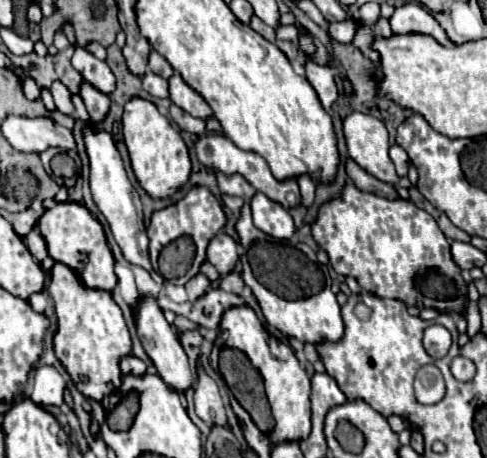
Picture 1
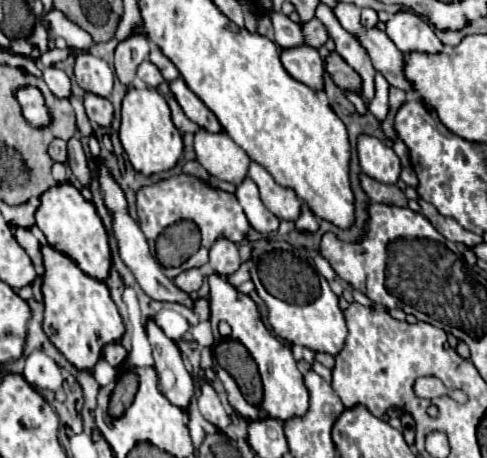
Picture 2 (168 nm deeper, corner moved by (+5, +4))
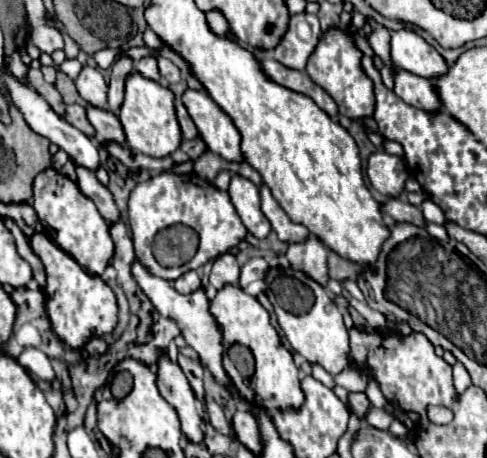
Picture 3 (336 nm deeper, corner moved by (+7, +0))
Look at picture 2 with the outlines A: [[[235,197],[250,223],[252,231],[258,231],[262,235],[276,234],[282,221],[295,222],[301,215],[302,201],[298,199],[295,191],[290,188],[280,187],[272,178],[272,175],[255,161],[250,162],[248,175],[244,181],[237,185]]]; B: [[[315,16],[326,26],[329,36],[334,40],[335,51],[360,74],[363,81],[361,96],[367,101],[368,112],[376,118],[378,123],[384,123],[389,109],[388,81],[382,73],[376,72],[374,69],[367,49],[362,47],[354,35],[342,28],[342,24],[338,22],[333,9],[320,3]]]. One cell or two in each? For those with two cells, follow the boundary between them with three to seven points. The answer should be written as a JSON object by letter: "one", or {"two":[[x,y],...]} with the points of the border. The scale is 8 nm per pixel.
{"A":{"two":[[247,177],[257,187],[261,202],[281,221]]},"B":{"two":[[377,72],[374,75],[374,96],[367,102]]}}

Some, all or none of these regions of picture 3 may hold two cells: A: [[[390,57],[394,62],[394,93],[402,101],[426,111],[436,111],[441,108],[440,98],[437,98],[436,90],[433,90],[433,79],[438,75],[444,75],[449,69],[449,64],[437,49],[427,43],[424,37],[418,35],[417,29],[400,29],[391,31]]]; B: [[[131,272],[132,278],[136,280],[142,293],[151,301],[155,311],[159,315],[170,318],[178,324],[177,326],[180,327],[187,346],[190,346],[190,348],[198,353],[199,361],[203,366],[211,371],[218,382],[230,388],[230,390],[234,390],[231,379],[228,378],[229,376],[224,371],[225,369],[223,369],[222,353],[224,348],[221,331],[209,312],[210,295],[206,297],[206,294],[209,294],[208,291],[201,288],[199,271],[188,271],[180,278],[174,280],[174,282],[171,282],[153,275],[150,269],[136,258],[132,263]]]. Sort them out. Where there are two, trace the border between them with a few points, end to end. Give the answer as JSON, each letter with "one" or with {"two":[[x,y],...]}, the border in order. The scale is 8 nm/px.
{"A":{"two":[[394,66],[399,66],[432,80]]},"B":{"two":[[173,282],[173,286],[182,293],[201,288]]}}

